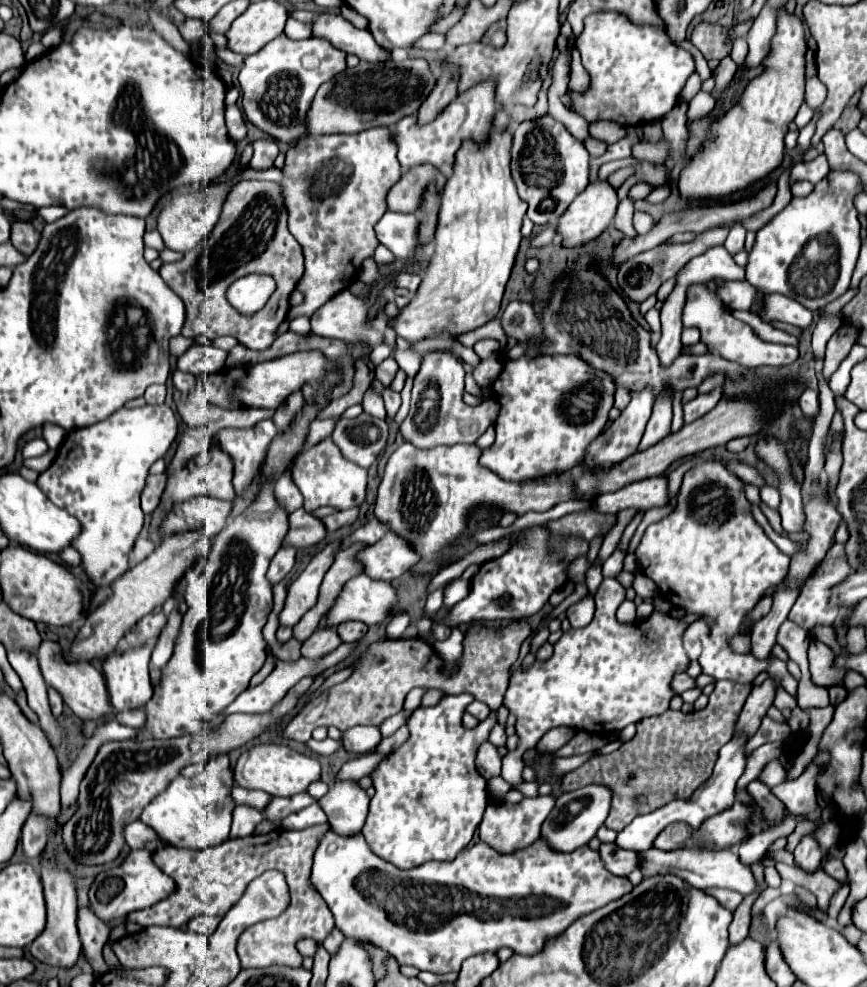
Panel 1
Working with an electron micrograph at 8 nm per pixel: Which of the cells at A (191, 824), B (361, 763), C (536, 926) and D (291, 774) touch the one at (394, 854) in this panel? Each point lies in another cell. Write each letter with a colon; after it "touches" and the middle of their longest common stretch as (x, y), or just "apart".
A: apart
B: touches (375, 765)
C: touches (408, 868)
D: apart

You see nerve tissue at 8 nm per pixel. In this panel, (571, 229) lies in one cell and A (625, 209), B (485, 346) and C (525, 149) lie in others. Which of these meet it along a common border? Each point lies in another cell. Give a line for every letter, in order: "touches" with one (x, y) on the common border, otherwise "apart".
A: touches (615, 213)
B: apart
C: touches (571, 202)

